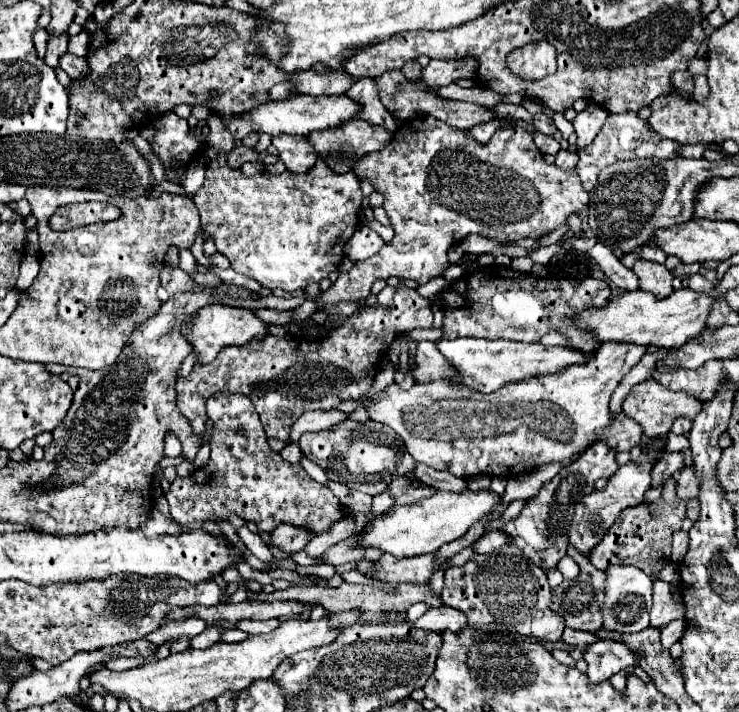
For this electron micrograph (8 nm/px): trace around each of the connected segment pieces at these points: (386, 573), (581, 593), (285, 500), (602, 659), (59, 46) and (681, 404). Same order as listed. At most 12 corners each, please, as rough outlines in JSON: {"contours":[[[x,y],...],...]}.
{"contours":[[[383,554],[367,578],[387,584],[427,584],[433,554],[393,558]],[[585,556],[581,574],[553,588],[567,628],[601,628],[605,572]],[[247,396],[207,400],[209,464],[175,478],[173,520],[237,514],[315,534],[339,498],[269,448]],[[613,640],[583,650],[595,684],[635,664],[633,652]],[[67,34],[47,44],[47,66],[59,68],[59,58],[67,52]],[[655,380],[631,388],[623,414],[645,436],[671,430],[675,418],[695,418],[701,402],[669,392]]]}

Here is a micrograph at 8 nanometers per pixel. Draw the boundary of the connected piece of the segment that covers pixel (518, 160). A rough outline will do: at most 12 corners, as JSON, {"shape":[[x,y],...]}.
{"shape":[[433,116],[353,170],[395,236],[319,304],[427,284],[469,234],[541,238],[577,172],[521,126],[487,144]]}

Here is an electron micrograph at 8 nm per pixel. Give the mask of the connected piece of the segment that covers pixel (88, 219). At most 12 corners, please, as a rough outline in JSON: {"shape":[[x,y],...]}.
{"shape":[[113,204],[59,206],[49,218],[53,230],[117,220]]}

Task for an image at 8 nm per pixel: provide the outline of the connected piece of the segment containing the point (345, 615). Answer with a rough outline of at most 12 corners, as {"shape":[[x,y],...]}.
{"shape":[[360,609],[330,614],[334,627],[354,624]]}

